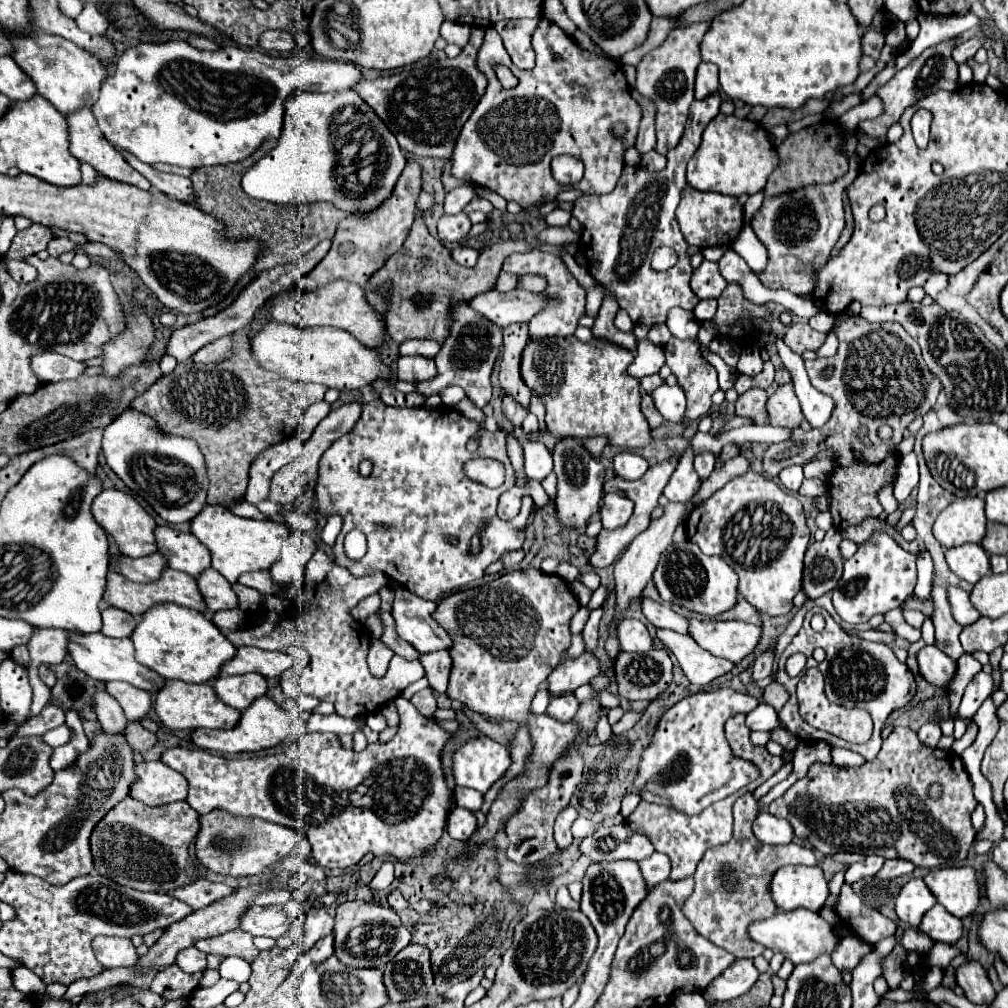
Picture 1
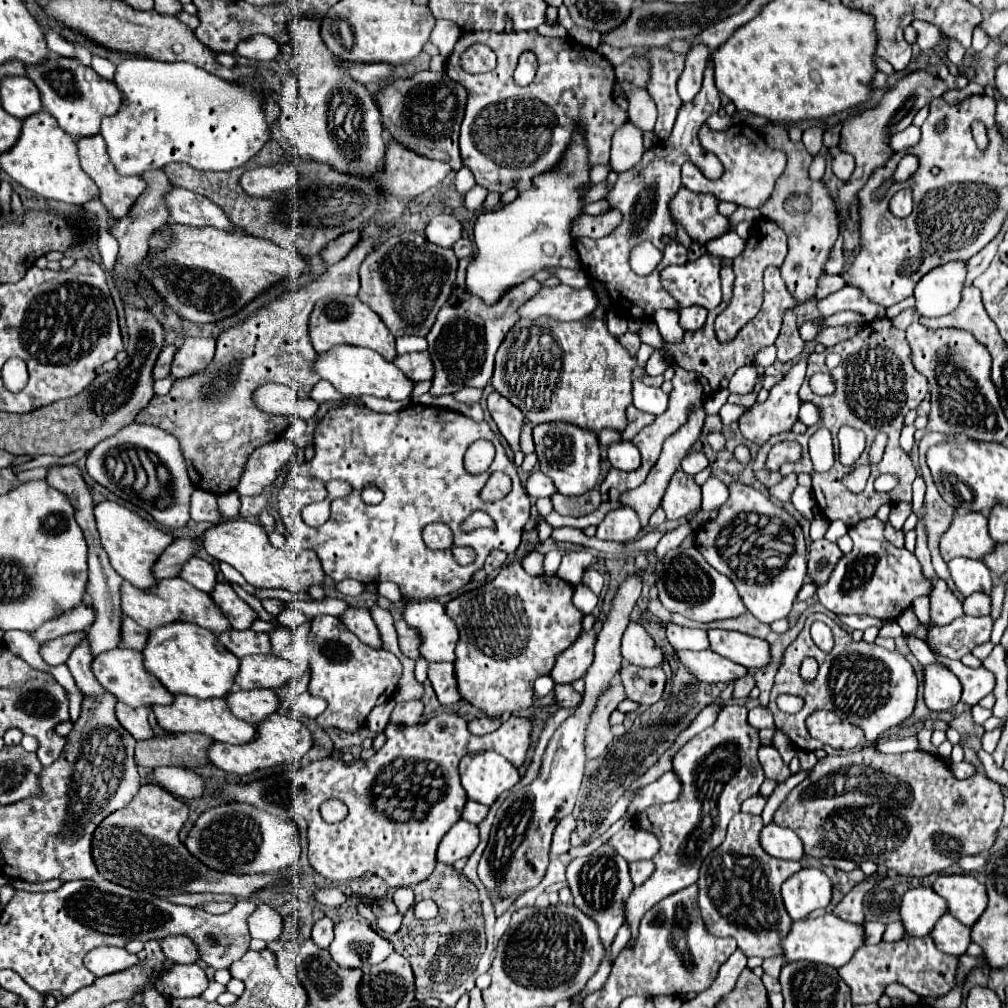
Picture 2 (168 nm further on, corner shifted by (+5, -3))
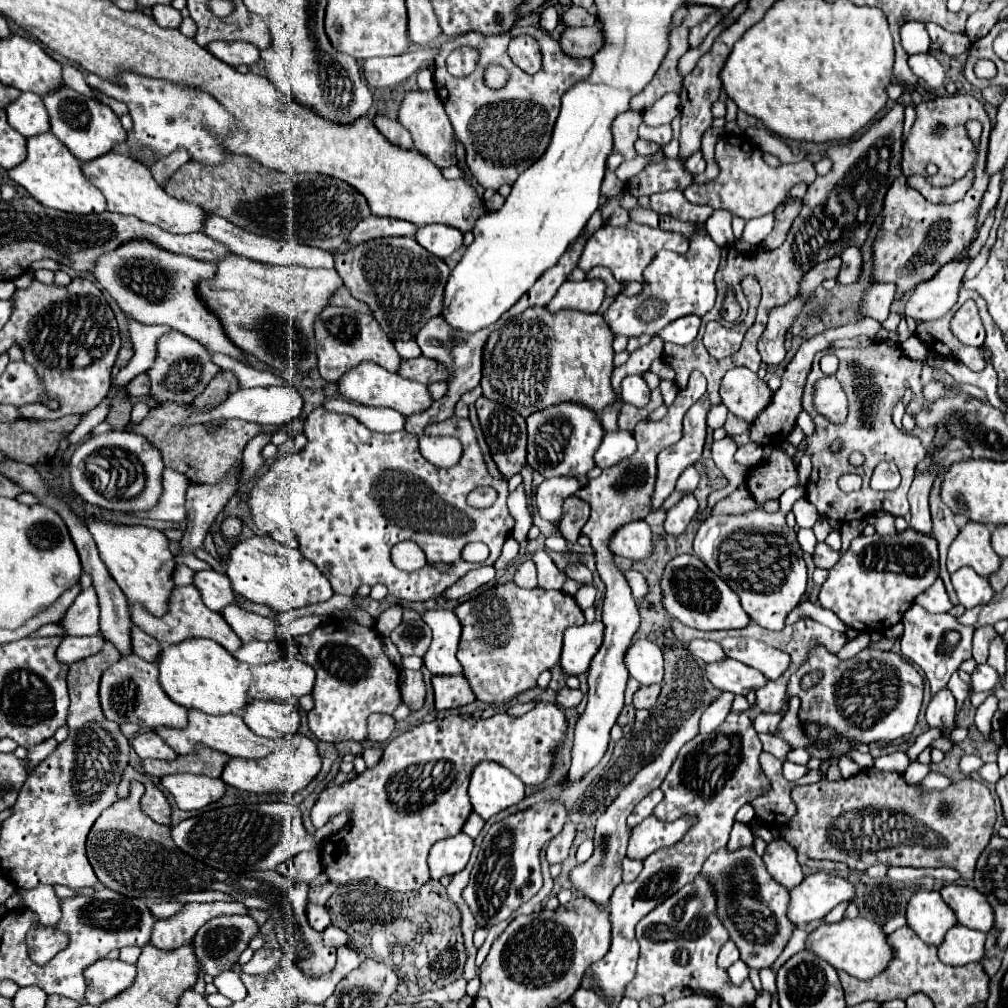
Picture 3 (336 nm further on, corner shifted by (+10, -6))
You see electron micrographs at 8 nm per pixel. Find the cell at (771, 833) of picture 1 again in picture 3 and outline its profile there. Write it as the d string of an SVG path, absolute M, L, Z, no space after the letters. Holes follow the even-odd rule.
M776 839L776 841L768 843L764 863L766 863L768 873L788 891L798 887L804 879L802 867L796 861L796 851L782 839Z

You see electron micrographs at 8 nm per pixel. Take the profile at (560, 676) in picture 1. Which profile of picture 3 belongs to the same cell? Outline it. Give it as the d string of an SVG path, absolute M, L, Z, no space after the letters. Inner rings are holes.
M602 621L584 623L580 627L568 627L564 633L564 649L560 665L566 675L586 673L594 653L598 653L604 637Z

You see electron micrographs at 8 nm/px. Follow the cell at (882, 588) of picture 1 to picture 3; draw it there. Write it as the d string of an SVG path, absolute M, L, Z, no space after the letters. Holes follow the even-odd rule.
M912 527L898 531L898 535L878 535L878 533L874 533L872 537L860 535L850 543L848 551L842 553L840 561L828 573L830 575L820 589L822 607L834 611L848 627L856 631L886 631L888 627L896 625L902 619L902 615L912 607L914 597L938 579L940 575L938 545L932 535L918 533Z

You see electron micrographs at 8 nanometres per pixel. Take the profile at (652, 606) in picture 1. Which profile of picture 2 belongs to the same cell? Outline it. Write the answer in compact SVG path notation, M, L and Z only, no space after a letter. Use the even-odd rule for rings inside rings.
M667 624L667 640L675 650L707 650L709 642L707 642L707 634L701 628L685 628L679 624Z

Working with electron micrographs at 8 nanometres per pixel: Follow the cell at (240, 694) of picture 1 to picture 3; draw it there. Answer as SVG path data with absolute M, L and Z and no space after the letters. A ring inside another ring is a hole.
M250 701L250 705L242 711L242 719L256 735L280 741L298 733L302 717L300 709L290 703Z

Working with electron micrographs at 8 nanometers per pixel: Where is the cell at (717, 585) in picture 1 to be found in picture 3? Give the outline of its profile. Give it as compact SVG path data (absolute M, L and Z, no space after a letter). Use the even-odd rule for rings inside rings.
M678 555L666 565L662 575L662 593L666 611L688 627L718 631L744 629L750 623L750 617L740 605L740 597L720 577L714 577L714 573L706 569L706 565L694 555Z

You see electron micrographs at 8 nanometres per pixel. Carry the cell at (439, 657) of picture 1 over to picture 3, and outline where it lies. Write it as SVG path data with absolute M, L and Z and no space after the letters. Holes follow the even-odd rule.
M434 677L434 691L436 691L436 711L456 709L476 701L466 677Z

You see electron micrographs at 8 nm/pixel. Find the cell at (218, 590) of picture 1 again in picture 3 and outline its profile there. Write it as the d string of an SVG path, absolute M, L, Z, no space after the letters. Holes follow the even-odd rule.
M228 605L222 611L224 619L232 625L234 633L244 641L278 641L278 623L272 617L262 617L240 609L238 605Z

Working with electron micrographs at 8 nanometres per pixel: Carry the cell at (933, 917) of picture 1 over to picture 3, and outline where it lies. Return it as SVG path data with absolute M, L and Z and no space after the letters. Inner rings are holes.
M956 925L946 933L946 941L938 947L938 955L944 963L950 965L966 965L972 961L982 961L984 957L984 941L986 933L968 929L964 925Z

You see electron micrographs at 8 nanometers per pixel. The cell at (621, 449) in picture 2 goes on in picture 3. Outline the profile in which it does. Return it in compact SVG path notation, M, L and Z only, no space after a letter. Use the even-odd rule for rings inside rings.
M610 431L604 435L598 451L594 453L594 463L602 469L616 465L618 461L630 457L636 449L636 441L628 431Z

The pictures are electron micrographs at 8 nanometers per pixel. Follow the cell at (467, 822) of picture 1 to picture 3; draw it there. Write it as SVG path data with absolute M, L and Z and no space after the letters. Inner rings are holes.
M460 833L458 837L450 837L446 841L438 841L438 845L432 847L428 865L430 865L430 877L442 879L444 875L456 875L460 873L472 853L472 839Z

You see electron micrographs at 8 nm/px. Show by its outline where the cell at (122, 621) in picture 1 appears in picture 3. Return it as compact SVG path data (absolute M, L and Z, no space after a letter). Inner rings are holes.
M132 625L132 649L138 657L142 657L150 663L156 663L160 651L162 651L162 645L160 645L160 641L156 641L148 633L144 633L140 627Z

